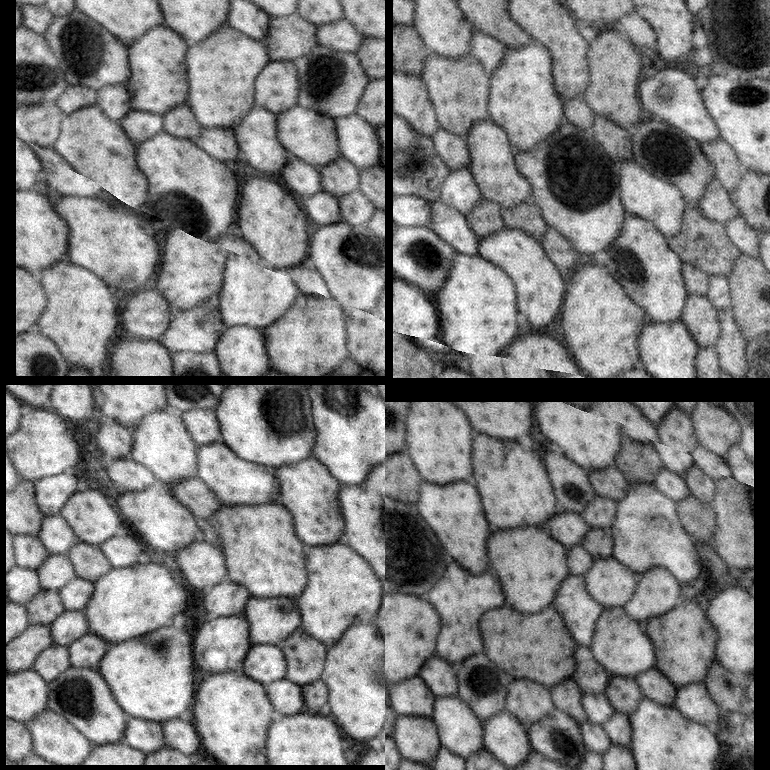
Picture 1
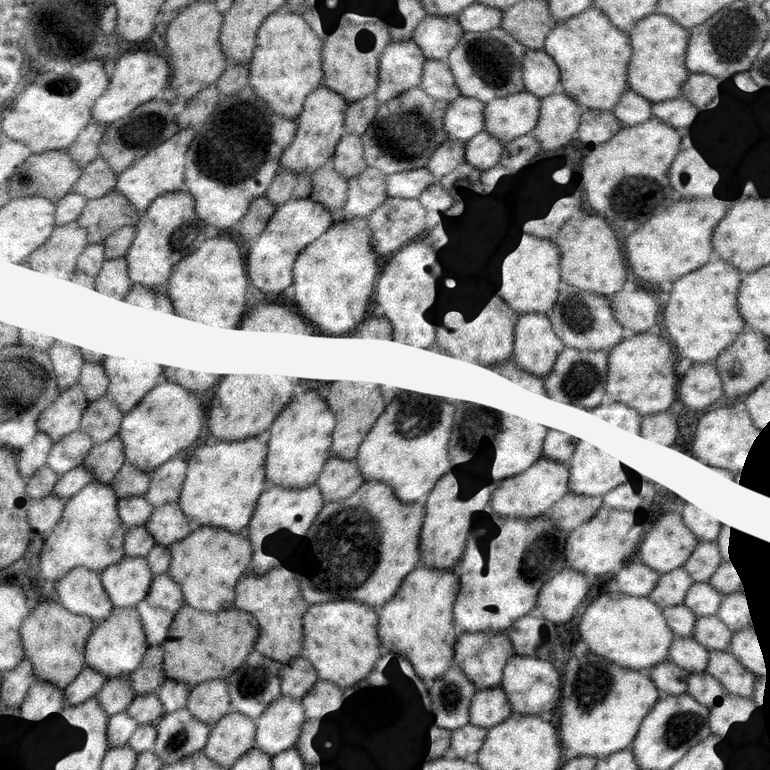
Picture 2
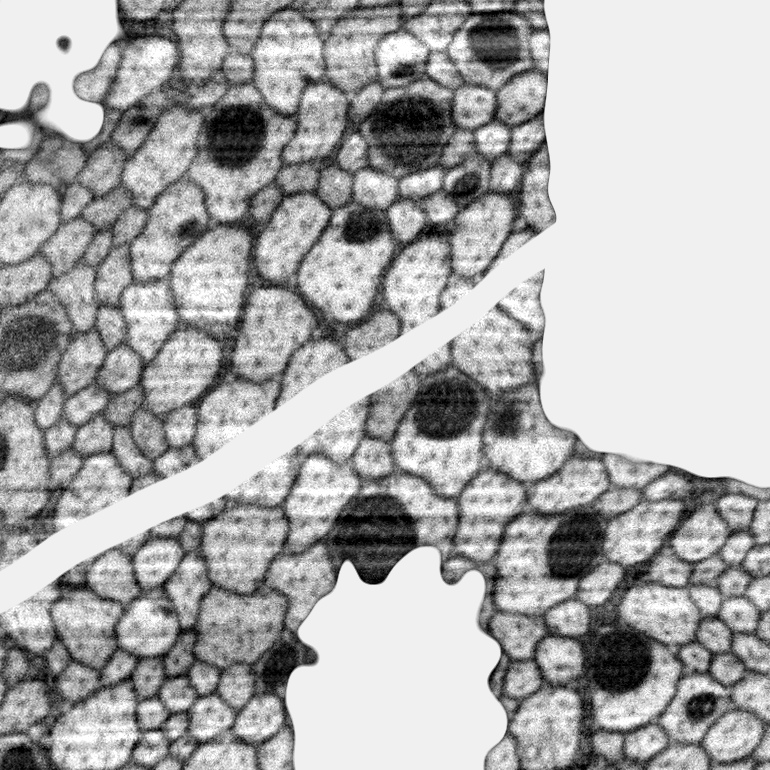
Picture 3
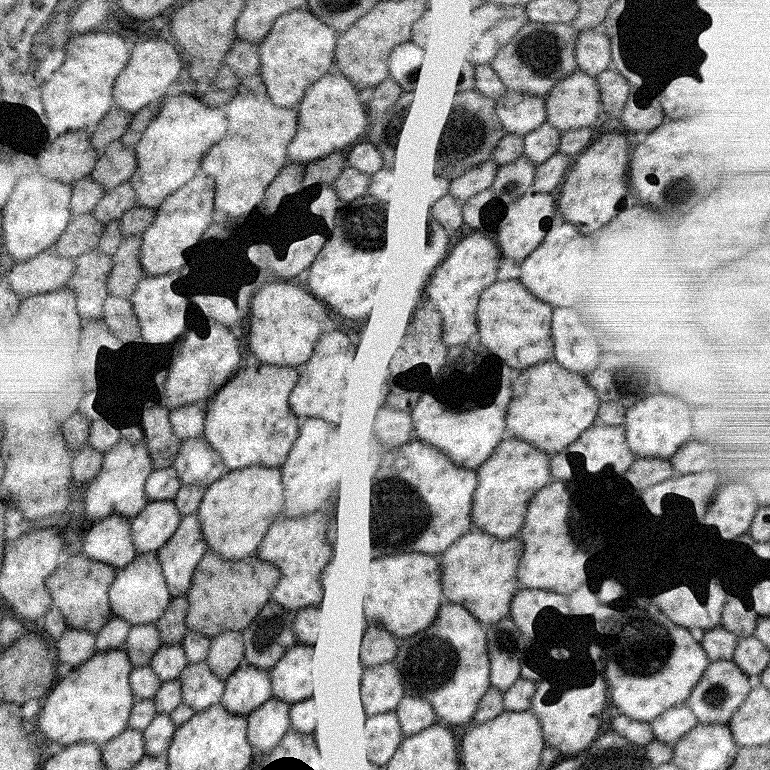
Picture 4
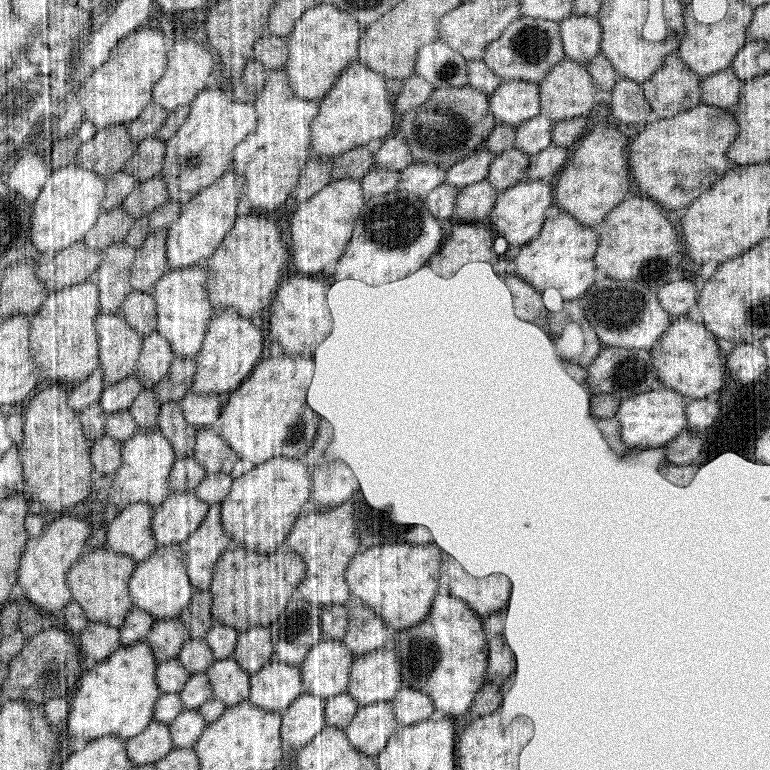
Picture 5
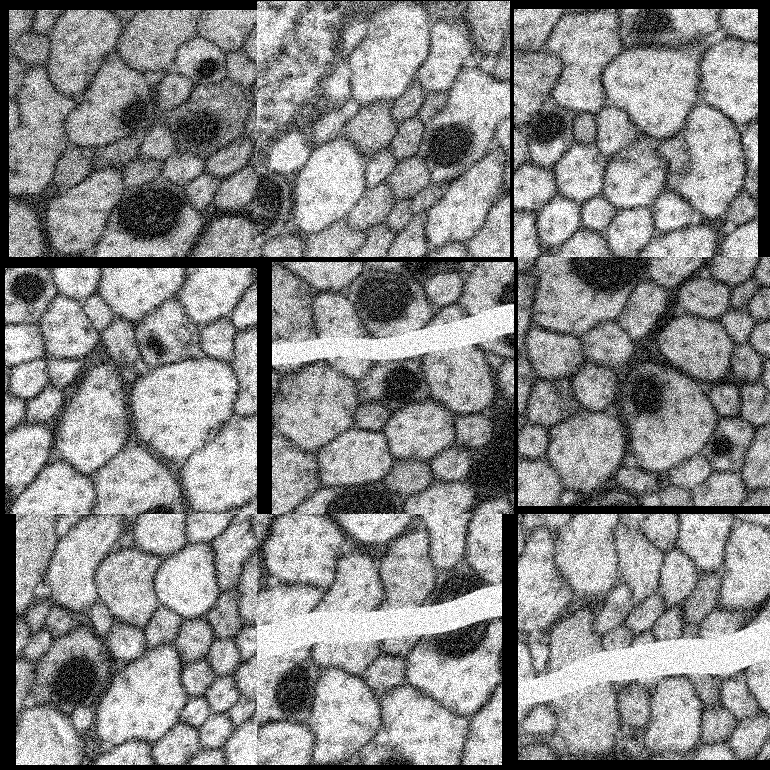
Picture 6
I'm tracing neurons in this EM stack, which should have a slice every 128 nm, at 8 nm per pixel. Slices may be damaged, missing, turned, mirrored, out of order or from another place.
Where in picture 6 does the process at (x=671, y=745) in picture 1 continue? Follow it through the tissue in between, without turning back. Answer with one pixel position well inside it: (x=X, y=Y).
(x=143, y=702)

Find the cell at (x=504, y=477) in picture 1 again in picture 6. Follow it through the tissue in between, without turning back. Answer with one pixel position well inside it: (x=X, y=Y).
(x=270, y=678)

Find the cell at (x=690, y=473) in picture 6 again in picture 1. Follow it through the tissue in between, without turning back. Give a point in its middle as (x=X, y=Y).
(x=146, y=736)

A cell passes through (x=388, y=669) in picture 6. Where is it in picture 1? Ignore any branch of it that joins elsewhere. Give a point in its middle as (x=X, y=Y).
(x=398, y=478)

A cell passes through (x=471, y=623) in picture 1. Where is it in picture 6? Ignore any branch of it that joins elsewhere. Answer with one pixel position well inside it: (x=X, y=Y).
(x=584, y=43)

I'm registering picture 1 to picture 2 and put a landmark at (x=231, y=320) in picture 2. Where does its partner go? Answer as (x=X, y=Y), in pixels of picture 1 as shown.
(x=570, y=341)

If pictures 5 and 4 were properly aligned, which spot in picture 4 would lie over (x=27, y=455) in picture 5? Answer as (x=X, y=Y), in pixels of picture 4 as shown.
(x=17, y=454)

